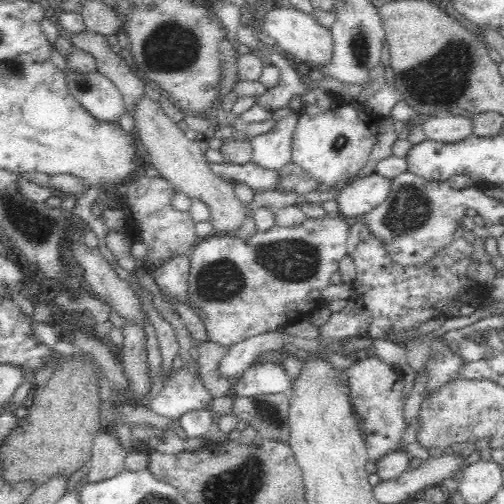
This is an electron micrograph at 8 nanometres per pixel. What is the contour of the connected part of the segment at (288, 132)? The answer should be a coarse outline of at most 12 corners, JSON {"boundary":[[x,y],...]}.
{"boundary":[[301,107],[250,138],[253,161],[282,169],[292,160]]}

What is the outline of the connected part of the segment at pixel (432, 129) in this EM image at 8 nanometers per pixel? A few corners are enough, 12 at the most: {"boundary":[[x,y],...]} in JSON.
{"boundary":[[473,115],[427,116],[428,139],[452,143],[474,132]]}

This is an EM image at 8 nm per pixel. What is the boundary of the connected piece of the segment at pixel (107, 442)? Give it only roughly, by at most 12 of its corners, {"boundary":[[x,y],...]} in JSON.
{"boundary":[[107,429],[96,436],[86,487],[120,472],[126,453]]}

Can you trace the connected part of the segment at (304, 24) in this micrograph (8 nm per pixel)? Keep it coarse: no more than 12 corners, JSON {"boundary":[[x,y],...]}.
{"boundary":[[266,7],[263,34],[313,70],[336,61],[331,28]]}

